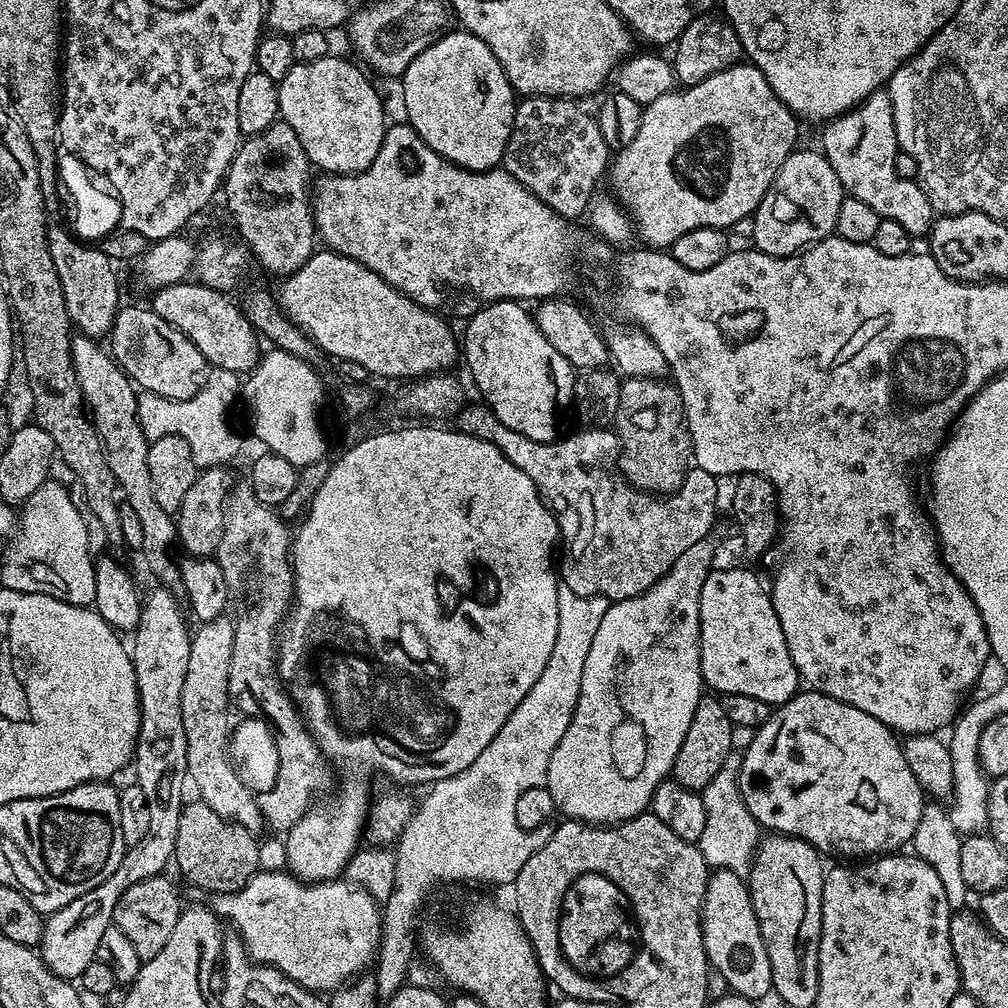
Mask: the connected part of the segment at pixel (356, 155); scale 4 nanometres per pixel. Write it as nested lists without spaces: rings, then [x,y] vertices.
[[[329,54],[314,62],[298,62],[278,81],[280,120],[298,134],[313,169],[333,176],[356,176],[374,162],[384,141],[384,104],[376,88],[340,56]]]

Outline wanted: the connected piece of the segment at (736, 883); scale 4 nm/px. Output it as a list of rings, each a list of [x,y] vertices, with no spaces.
[[[717,868],[709,875],[700,910],[700,926],[711,969],[726,978],[729,989],[735,995],[759,1002],[764,995],[772,992],[770,954],[766,954],[762,930],[750,902],[748,885],[741,873]]]

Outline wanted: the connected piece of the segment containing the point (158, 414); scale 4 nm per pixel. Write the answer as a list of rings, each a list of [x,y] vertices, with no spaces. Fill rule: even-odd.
[[[217,368],[209,371],[204,385],[189,400],[167,400],[153,392],[141,391],[137,398],[137,418],[149,442],[167,436],[186,438],[190,454],[194,454],[197,469],[227,465],[240,452],[240,436],[232,429],[228,415],[241,395],[242,380],[230,370]]]

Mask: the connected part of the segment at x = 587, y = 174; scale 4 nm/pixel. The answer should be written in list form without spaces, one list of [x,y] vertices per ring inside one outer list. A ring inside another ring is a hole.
[[[530,96],[521,99],[516,106],[510,138],[504,151],[502,161],[504,171],[518,178],[518,182],[522,182],[526,190],[533,192],[538,199],[546,202],[546,206],[553,208],[569,222],[576,222],[583,212],[585,215],[589,211],[597,195],[596,183],[603,176],[605,179],[610,168],[610,150],[606,146],[606,138],[602,138],[602,130],[596,117],[597,111],[597,101],[592,98]]]

